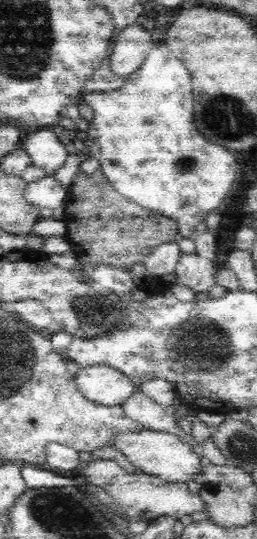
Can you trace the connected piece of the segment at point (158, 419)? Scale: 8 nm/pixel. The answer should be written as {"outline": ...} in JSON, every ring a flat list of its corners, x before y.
{"outline":[[134,391,120,406,124,410,126,417,129,417,137,424,141,424,147,430,158,430,175,436,183,435,185,441,195,447,193,439,189,435,185,435,181,431,182,428,173,421,172,417,168,417,165,410,157,402,151,401,143,392]]}

